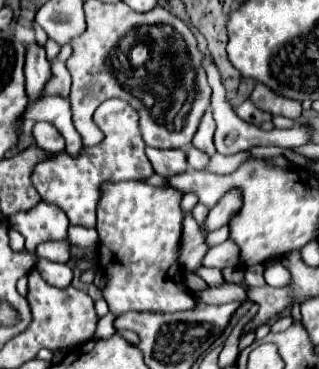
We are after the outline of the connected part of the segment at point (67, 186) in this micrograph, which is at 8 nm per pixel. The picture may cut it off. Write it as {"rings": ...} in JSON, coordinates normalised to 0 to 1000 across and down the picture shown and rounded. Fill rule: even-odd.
{"rings":[[[332,271],[295,304],[295,331],[326,363],[320,385],[301,396],[257,396],[245,423],[207,407],[176,412],[125,434],[100,455],[100,499],[132,531],[132,547],[176,553],[194,564],[219,596],[219,612],[301,612],[301,558],[313,537],[313,499],[339,488],[458,488],[483,472],[470,434],[451,417],[451,374],[439,363],[426,298],[401,287],[395,271]]]}

